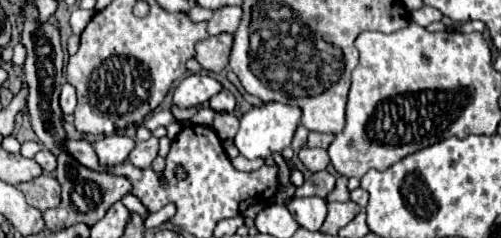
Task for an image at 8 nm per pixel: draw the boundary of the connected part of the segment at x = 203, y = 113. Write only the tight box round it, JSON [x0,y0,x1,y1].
[191,107,215,127]

